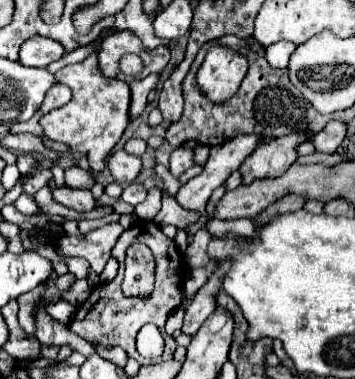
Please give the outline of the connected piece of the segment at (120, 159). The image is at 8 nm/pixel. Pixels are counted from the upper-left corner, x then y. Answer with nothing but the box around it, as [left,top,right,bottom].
[108,151,142,185]

